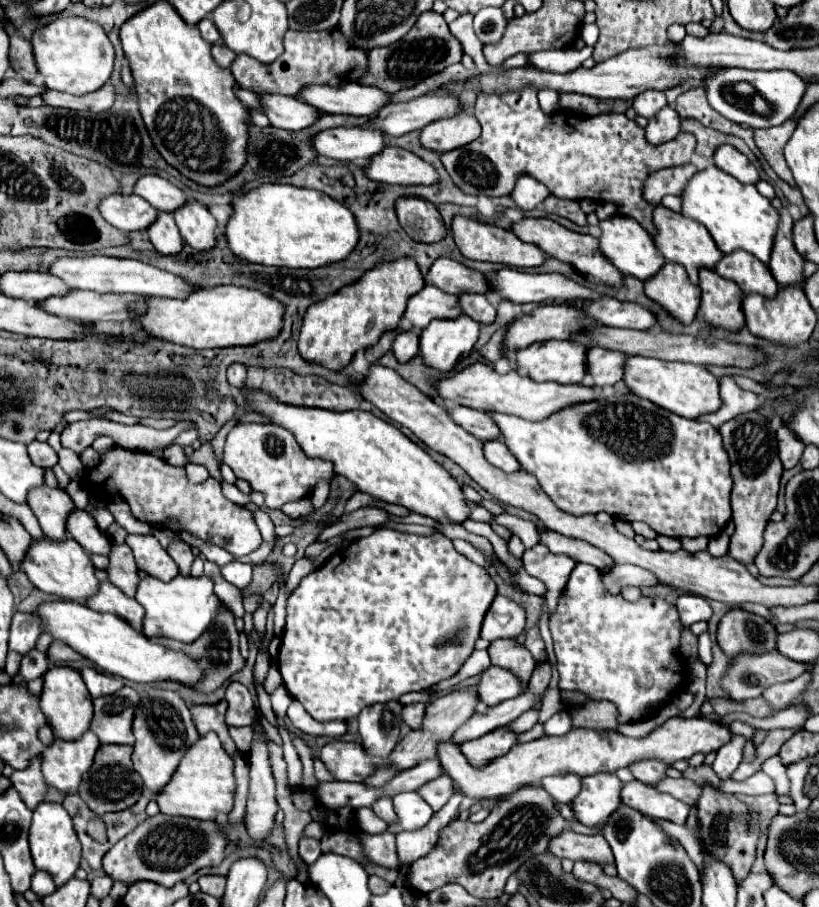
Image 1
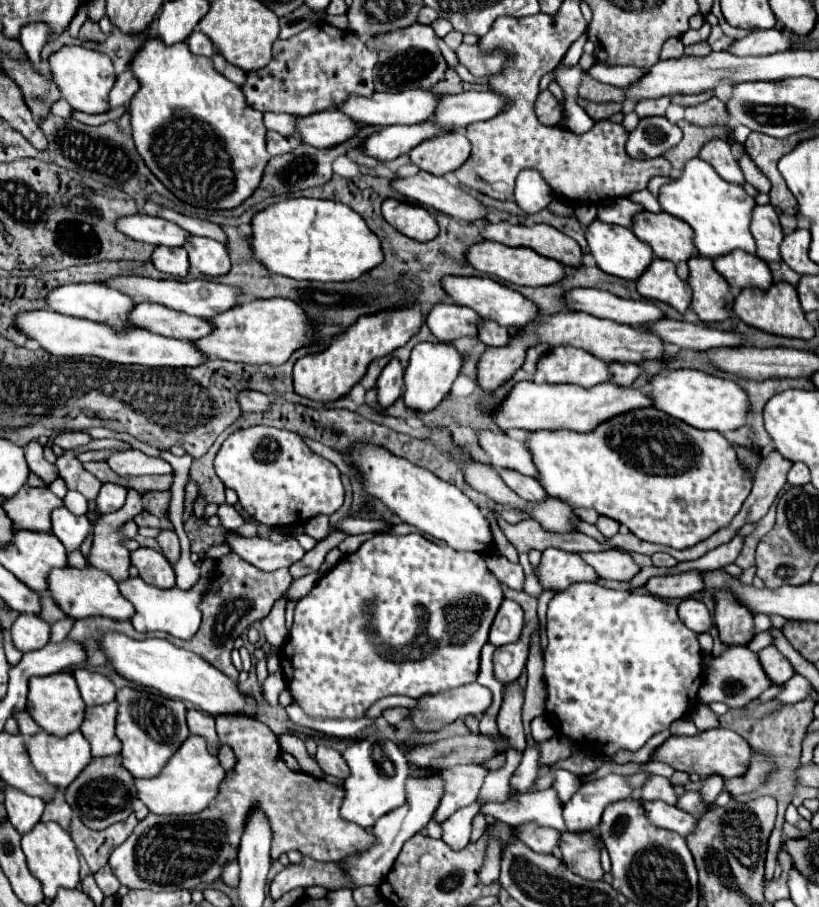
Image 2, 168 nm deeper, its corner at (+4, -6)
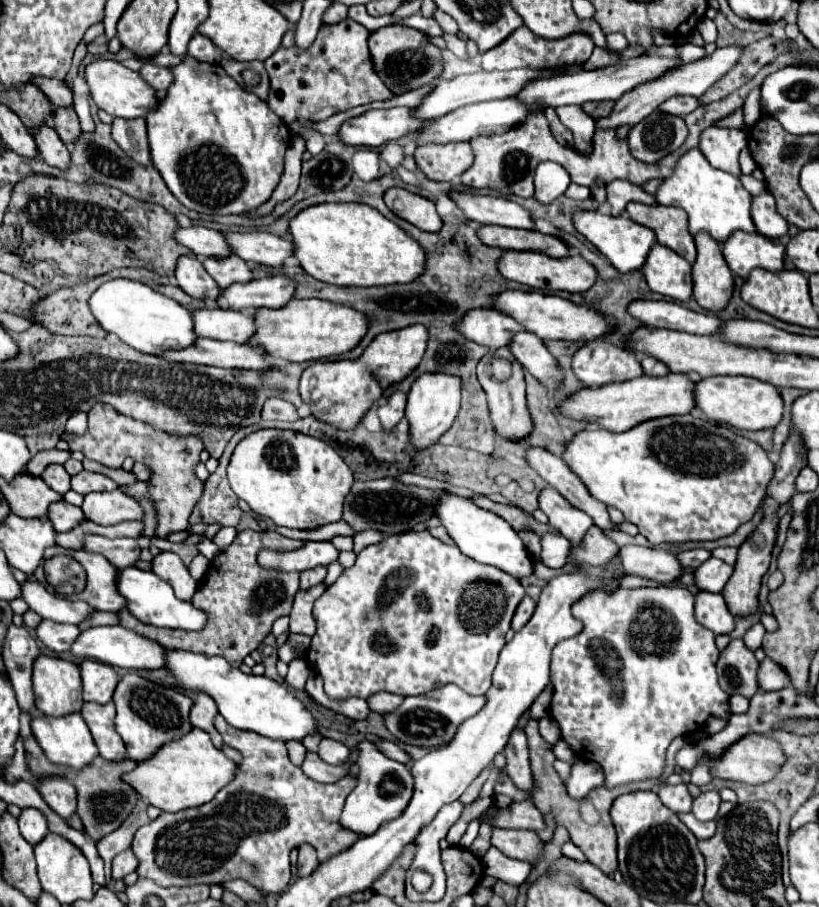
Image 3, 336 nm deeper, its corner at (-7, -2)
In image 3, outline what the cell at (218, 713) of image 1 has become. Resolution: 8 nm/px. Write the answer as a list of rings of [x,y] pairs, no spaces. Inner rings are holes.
[[[198,692],[198,698],[196,698],[196,702],[194,702],[192,710],[190,710],[190,724],[200,728],[200,730],[204,730],[204,732],[208,732],[210,738],[212,738],[212,744],[216,748],[220,748],[222,746],[222,736],[214,728],[214,716],[216,714],[218,714],[216,702],[208,694]]]

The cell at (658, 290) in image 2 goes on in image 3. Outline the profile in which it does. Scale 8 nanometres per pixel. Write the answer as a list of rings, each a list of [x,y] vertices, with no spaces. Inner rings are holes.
[[[654,244],[642,266],[642,274],[652,292],[672,300],[688,300],[692,296],[690,264],[674,250]]]

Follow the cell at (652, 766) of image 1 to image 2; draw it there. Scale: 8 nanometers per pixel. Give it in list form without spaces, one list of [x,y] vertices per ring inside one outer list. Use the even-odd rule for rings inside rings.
[[[657,774],[647,776],[647,780],[645,780],[643,788],[641,788],[641,798],[663,800],[667,804],[675,804],[675,800],[677,800],[669,778],[663,778],[663,776],[657,776]]]

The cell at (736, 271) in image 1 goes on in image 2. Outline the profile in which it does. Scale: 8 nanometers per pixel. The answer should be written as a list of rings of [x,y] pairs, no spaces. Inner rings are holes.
[[[735,250],[735,254],[715,258],[713,266],[729,282],[729,286],[739,290],[743,288],[767,290],[773,284],[769,266],[753,254],[743,254],[743,250]]]

